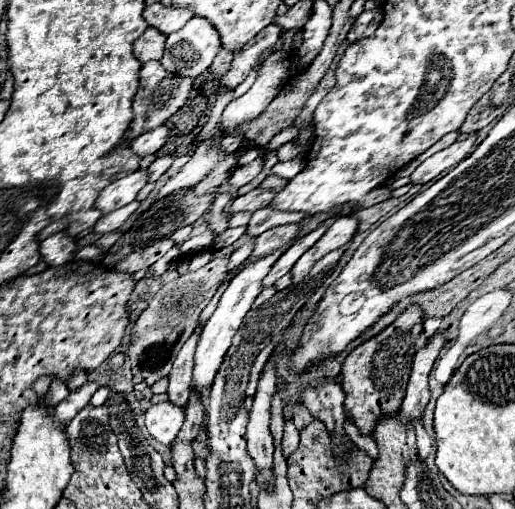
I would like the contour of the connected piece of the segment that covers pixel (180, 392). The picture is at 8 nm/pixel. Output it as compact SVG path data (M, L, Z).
M195 331L189 341L181 347L173 369L169 373L169 389L167 397L171 403L177 407L185 407L189 393L191 393L191 373L193 373L193 355L195 355L195 345L199 341L199 331Z

